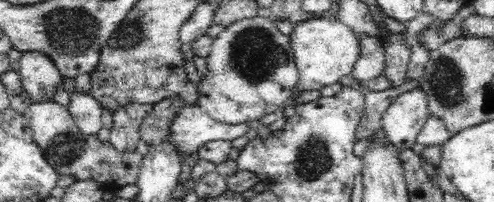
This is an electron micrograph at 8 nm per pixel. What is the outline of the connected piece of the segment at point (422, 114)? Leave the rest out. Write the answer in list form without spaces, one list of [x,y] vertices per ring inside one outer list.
[[[418,87],[398,95],[380,126],[385,130],[385,139],[396,149],[412,149],[429,116],[426,94]]]

